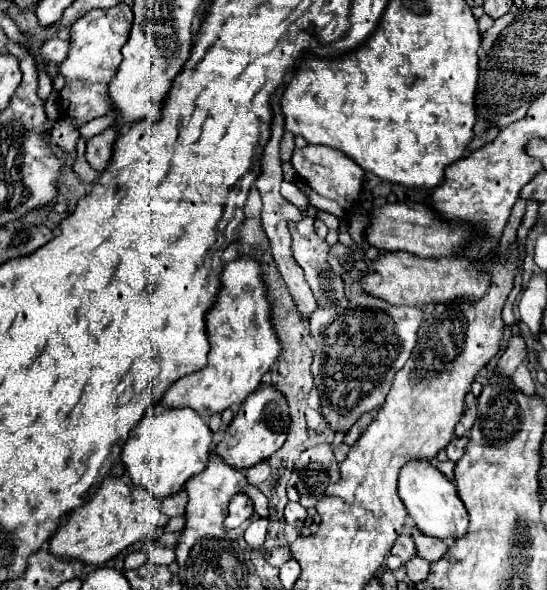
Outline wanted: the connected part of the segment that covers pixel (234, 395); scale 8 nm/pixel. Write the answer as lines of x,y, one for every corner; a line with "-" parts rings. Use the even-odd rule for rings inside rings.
239,258
225,266
221,274
219,294
205,316
209,336
209,364
183,380
177,380
161,398
165,408
193,408
197,414
221,414
241,402
259,388
261,376
271,368
281,352
281,344
271,326
271,310
261,280
259,262

